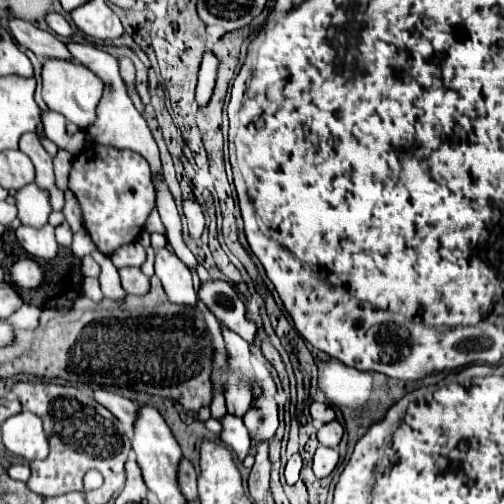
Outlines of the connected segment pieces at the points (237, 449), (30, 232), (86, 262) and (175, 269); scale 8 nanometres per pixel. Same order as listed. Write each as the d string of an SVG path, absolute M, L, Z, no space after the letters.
M226 415L220 423L222 423L220 439L236 453L236 457L240 461L244 461L244 457L250 449L250 435L246 433L246 427L244 427L242 419L234 417L234 415Z
M22 225L16 229L16 237L20 245L38 259L54 259L58 253L58 243L52 225L44 225L42 229L30 229Z
M86 255L82 259L82 273L88 275L88 277L98 277L100 275L100 267L98 267L98 263L90 255Z
M162 247L156 251L154 267L156 267L156 275L160 277L170 301L174 301L178 305L194 305L196 307L192 273L170 249Z

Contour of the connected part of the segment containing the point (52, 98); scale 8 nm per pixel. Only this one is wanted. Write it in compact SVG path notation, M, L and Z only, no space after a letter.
M46 61L42 67L42 83L42 99L52 111L64 115L82 131L86 131L96 121L96 107L102 99L104 83L88 67L70 61Z

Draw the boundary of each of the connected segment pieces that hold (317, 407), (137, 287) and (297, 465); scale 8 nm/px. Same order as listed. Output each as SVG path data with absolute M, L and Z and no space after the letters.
M314 401L310 405L310 413L312 413L312 419L318 421L318 423L328 423L334 419L334 409L328 405L328 403L320 403L320 401Z
M124 267L119 269L121 285L128 293L146 293L150 287L150 279L138 267Z
M299 453L293 454L288 459L284 468L284 476L288 485L292 486L299 480L302 466L303 459Z

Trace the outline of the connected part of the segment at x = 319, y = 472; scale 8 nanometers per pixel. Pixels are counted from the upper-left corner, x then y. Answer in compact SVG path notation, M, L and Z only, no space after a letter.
M318 447L316 449L316 455L314 455L314 463L312 463L312 469L314 469L314 475L318 479L322 477L328 477L334 467L338 463L338 451L336 449L330 449L330 447Z

